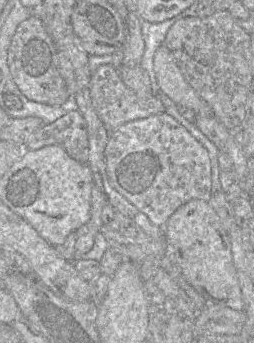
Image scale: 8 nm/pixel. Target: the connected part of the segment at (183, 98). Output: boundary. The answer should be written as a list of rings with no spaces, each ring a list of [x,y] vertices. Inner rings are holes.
[[[163,44],[154,54],[153,69],[160,89],[175,104],[192,109],[201,116],[212,116],[209,105],[188,84],[172,52]]]

